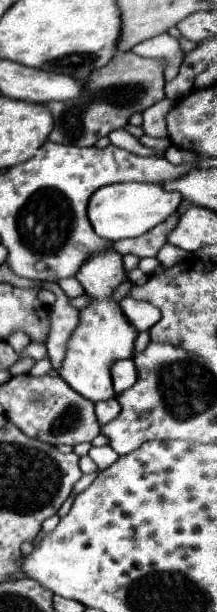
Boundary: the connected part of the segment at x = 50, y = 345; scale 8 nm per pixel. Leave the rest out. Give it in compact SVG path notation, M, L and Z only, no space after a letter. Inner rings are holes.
M46 282L44 288L56 294L56 302L50 306L50 330L48 330L46 348L54 368L58 368L60 360L64 360L64 348L68 342L68 336L72 334L72 328L76 328L78 310L68 304L68 296L58 288L56 282Z

